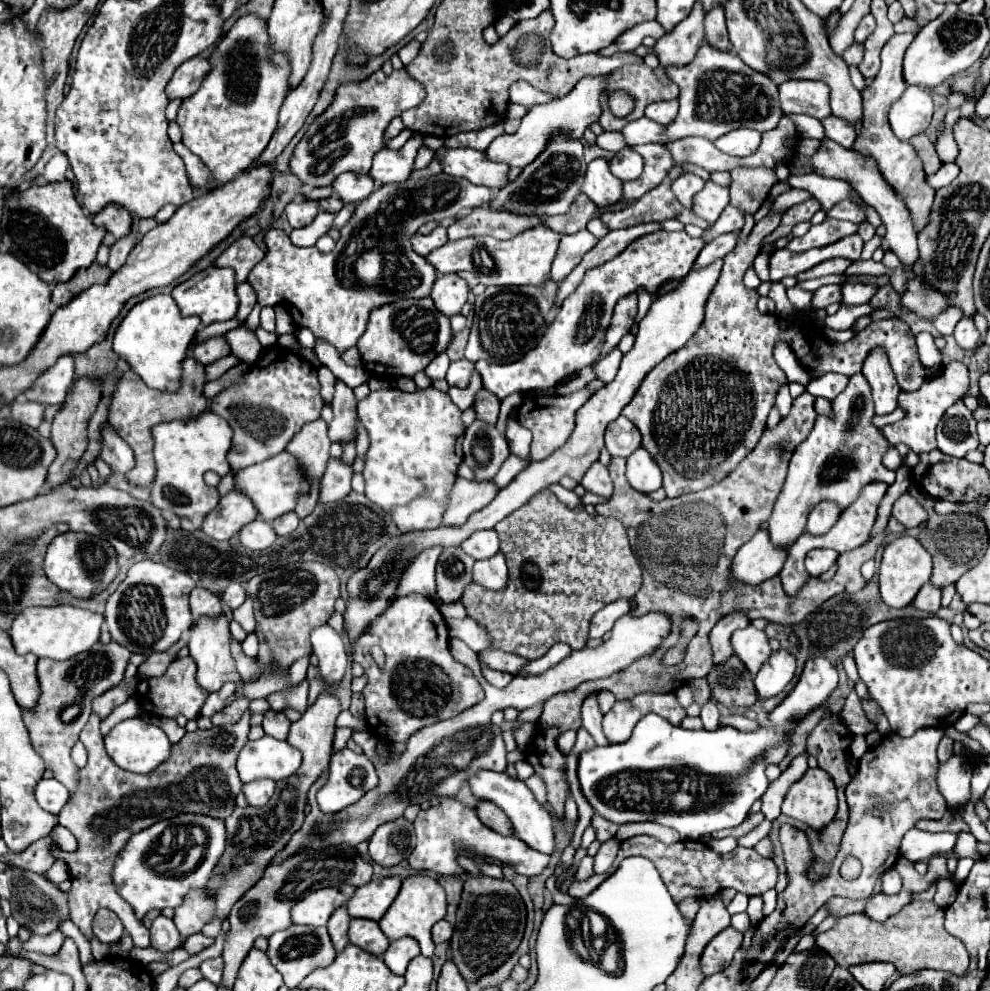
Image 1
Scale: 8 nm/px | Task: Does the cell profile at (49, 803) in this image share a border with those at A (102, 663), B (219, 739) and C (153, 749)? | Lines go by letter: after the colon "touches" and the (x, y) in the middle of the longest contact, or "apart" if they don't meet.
A: touches (61, 783)
B: touches (65, 803)
C: apart

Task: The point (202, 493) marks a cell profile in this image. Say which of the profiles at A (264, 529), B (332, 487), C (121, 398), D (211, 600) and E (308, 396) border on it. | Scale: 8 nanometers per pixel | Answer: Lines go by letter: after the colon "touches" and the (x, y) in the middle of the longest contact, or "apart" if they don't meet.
A: apart
B: apart
C: touches (154, 441)
D: apart
E: touches (232, 435)

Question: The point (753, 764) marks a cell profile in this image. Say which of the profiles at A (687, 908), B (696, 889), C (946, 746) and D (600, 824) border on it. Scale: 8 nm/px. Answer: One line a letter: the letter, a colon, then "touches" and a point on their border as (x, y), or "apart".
A: apart
B: touches (690, 839)
C: apart
D: touches (607, 818)

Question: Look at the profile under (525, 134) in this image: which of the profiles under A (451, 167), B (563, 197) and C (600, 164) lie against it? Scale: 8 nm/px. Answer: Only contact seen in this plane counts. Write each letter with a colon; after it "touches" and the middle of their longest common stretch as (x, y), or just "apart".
A: touches (496, 161)
B: touches (548, 142)
C: apart

